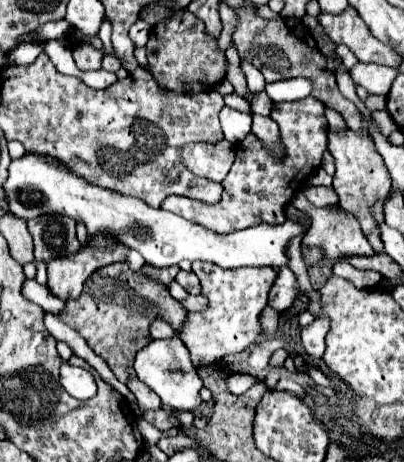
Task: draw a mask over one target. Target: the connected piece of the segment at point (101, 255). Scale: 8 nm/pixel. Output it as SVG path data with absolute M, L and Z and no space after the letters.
M94 234L88 236L88 244L80 246L80 250L76 254L70 254L70 256L60 256L60 258L54 258L48 262L48 288L52 290L52 294L56 294L58 298L66 300L66 298L76 298L80 292L82 292L82 284L84 280L94 272L98 270L100 266L106 266L106 264L114 264L114 262L126 262L126 256L128 256L130 248L124 246L122 242L118 242L112 234Z

